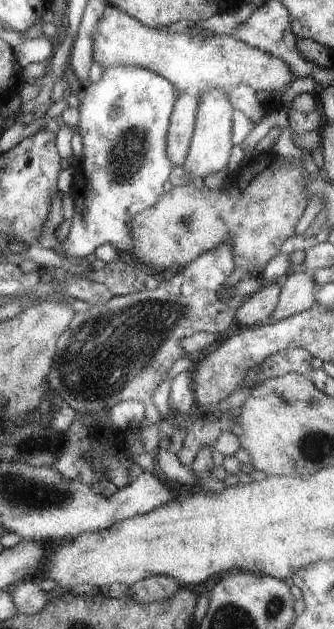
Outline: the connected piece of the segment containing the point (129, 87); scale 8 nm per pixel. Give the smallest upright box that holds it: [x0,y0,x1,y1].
[59,65,178,263]

